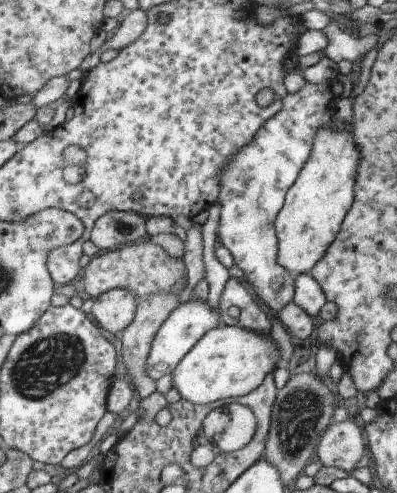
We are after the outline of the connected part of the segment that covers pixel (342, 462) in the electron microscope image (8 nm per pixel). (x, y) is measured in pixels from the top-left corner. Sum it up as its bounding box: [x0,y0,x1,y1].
[316,420,366,472]

